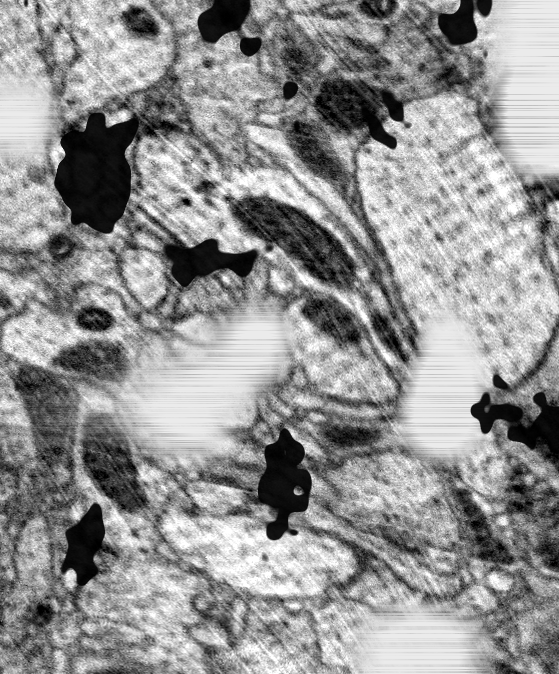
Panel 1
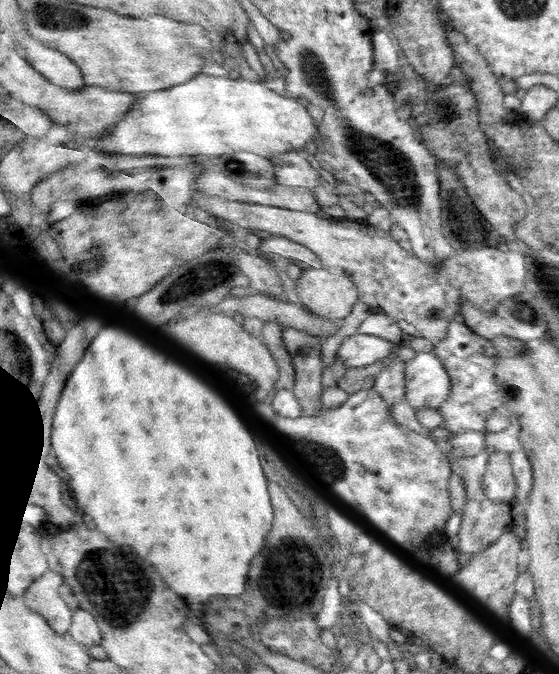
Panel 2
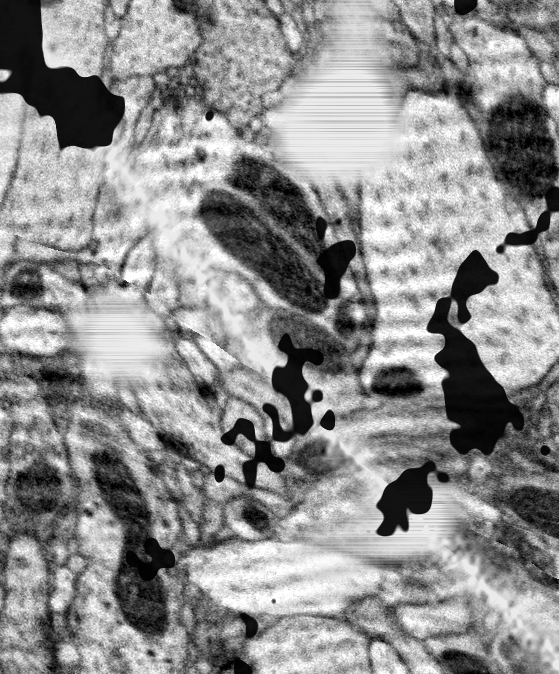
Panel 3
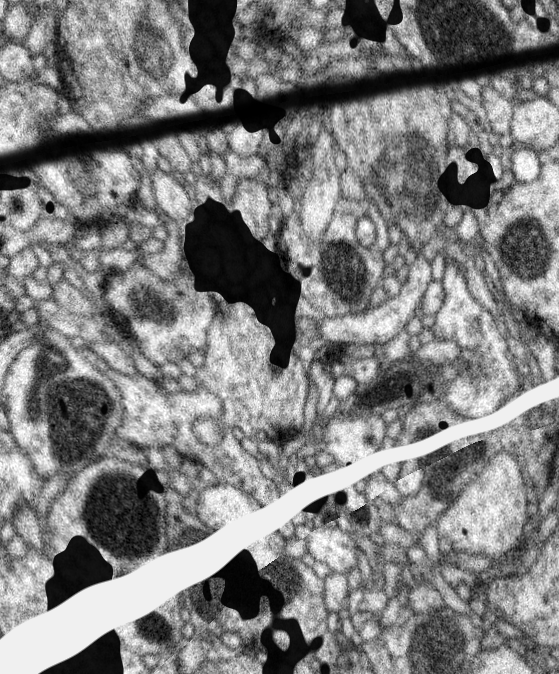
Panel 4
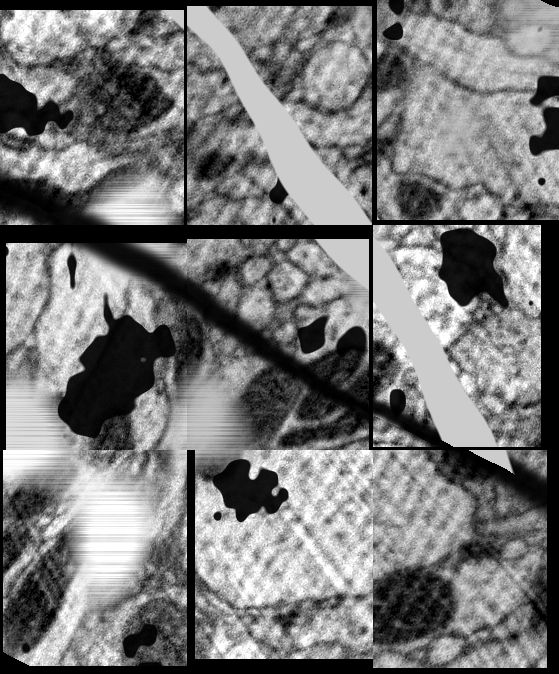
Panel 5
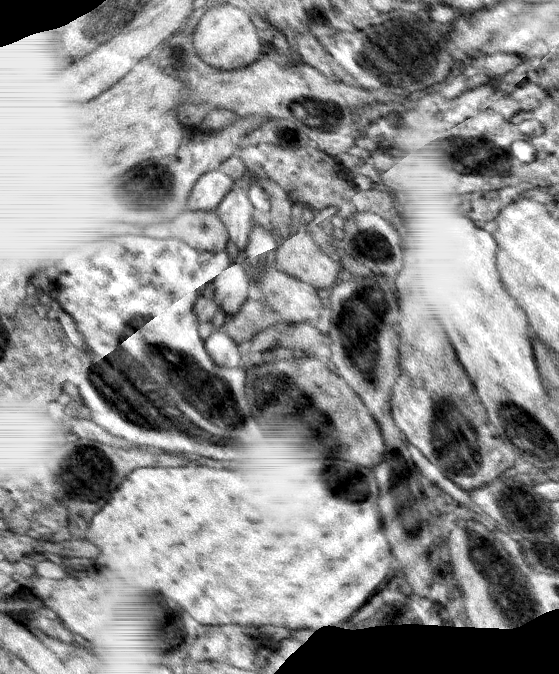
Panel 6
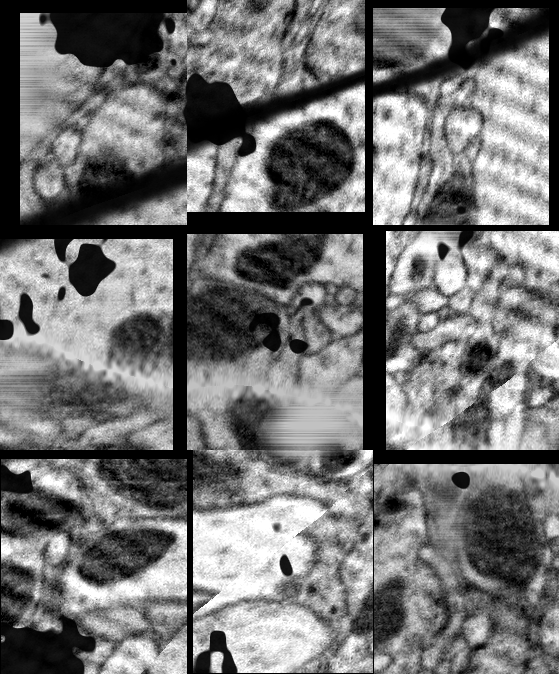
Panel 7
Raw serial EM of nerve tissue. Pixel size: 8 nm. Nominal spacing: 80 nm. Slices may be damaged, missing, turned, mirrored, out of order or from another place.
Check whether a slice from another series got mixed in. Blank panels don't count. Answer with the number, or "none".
4

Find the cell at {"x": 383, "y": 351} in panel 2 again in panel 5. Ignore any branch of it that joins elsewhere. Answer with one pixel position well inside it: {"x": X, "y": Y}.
{"x": 257, "y": 309}

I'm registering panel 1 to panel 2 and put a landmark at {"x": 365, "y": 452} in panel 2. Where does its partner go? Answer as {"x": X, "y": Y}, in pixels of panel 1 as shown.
{"x": 206, "y": 218}

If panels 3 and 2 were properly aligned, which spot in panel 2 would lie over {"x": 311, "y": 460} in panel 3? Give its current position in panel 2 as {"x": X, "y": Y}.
{"x": 224, "y": 267}

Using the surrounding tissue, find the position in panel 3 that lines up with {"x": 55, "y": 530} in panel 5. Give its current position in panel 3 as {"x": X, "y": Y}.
{"x": 499, "y": 516}

